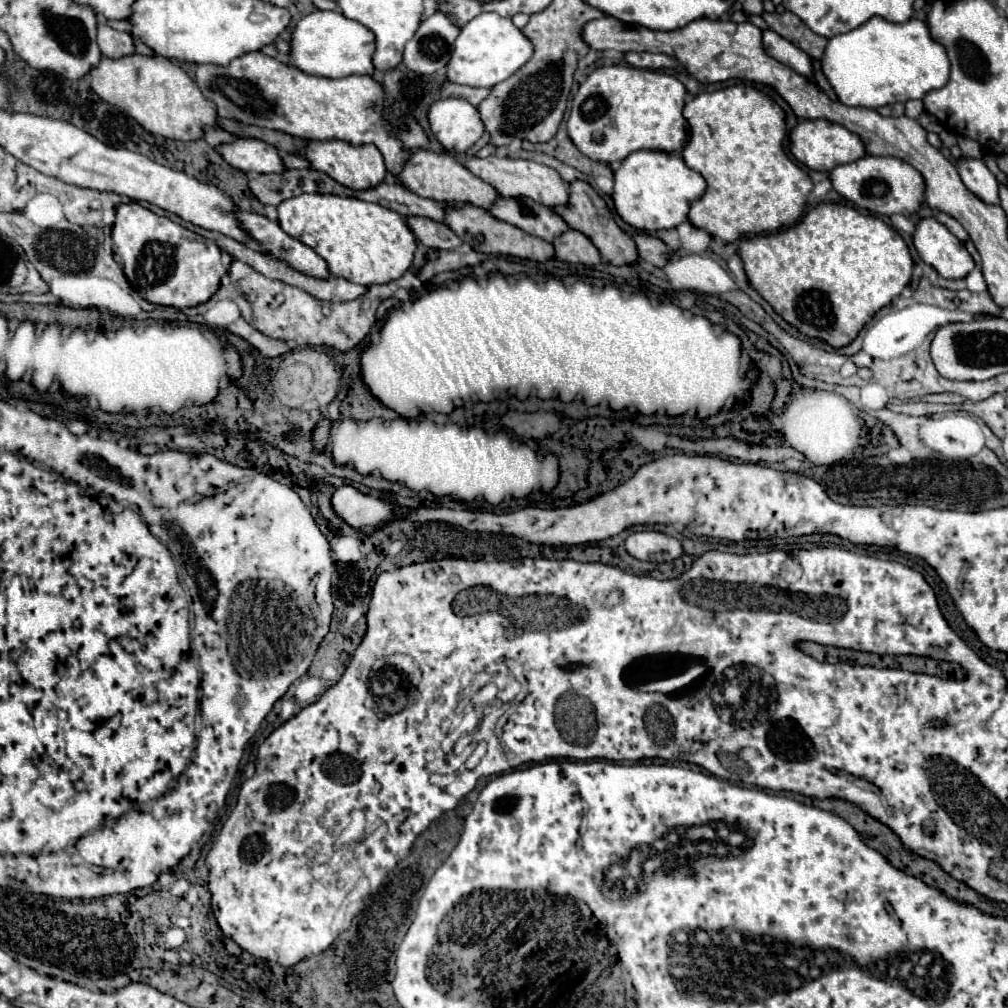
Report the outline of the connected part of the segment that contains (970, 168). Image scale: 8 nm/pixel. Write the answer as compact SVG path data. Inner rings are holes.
M961 157L957 159L957 171L961 175L961 181L965 187L975 193L981 201L985 203L999 203L999 191L997 191L997 179L995 175L987 169L983 159L971 159L971 157Z

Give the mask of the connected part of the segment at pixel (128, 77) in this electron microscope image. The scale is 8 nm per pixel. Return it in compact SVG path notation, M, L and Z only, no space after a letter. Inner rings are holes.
M131 53L125 55L123 59L101 57L101 61L95 67L91 67L89 79L91 89L103 101L129 113L149 133L177 141L193 141L203 137L205 125L215 127L217 119L215 105L201 95L199 87L177 63L157 53L153 55Z

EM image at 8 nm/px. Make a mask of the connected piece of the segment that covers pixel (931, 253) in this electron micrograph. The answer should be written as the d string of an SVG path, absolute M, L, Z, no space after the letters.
M921 219L913 233L913 243L921 259L935 267L937 273L945 279L963 279L975 269L975 261L945 225L937 219Z

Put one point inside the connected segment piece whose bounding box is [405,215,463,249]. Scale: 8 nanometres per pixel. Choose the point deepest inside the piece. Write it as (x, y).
(435, 235)

